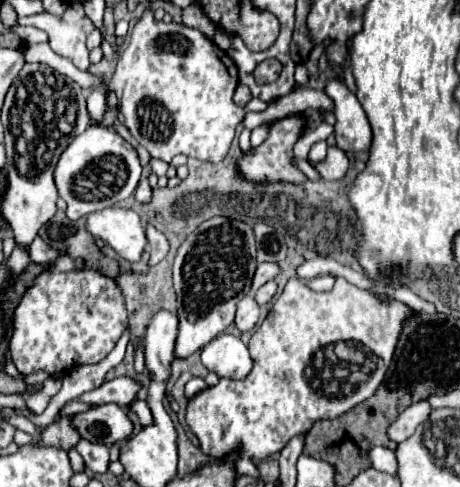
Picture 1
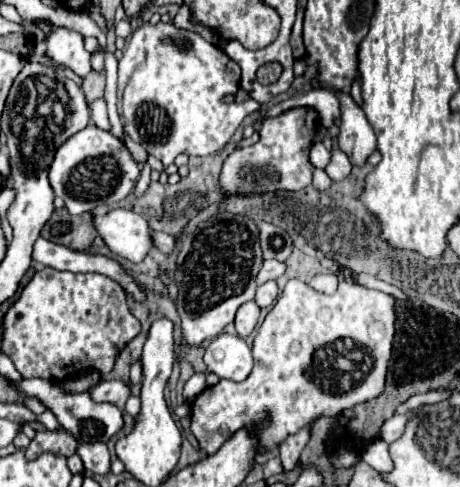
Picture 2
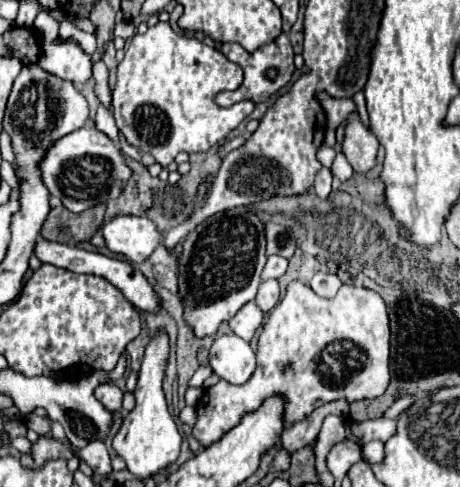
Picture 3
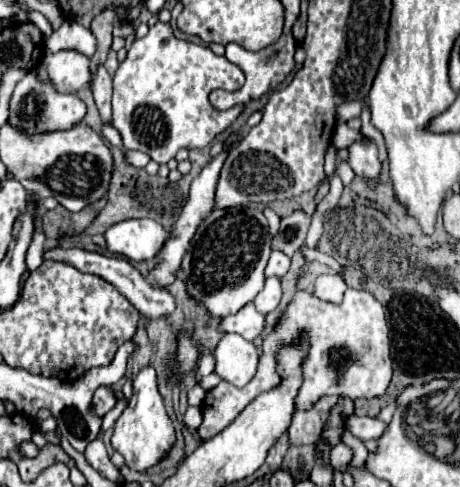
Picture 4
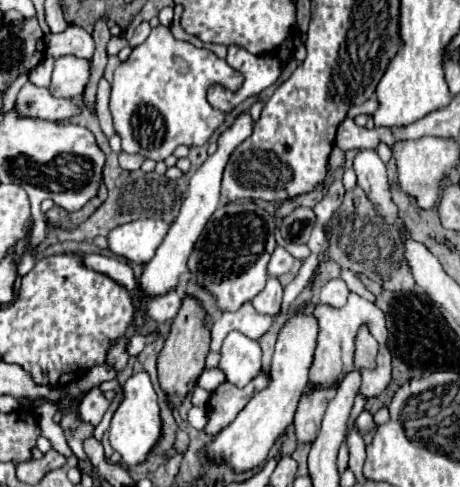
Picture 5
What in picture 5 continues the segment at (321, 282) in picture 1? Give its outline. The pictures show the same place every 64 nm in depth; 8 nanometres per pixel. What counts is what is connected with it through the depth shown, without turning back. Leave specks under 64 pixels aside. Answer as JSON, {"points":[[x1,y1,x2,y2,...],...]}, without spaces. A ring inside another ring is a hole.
{"points":[[334,278,334,280,328,280,322,284,318,298,324,304,330,304,334,308,342,308,346,304,348,294,350,294,350,290,348,290,346,282,342,278]]}

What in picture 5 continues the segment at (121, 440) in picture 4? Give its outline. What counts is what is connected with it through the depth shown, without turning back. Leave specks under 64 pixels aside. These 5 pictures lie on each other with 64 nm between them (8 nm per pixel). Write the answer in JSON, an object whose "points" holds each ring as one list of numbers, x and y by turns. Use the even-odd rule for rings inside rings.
{"points":[[148,372,134,374,124,386,124,402,116,410,112,424,110,424,110,444,116,452,122,454,124,462,128,466,138,466,142,464,150,450,158,444,162,436,162,418,160,418,160,406,158,406,158,396,152,388]]}

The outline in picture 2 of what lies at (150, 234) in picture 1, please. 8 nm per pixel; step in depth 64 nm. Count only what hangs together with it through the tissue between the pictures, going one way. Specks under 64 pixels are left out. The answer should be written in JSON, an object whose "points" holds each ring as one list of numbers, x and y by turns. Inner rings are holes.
{"points":[[152,232,152,244,162,254,168,254,174,248,174,238,170,234,164,234,164,232]]}

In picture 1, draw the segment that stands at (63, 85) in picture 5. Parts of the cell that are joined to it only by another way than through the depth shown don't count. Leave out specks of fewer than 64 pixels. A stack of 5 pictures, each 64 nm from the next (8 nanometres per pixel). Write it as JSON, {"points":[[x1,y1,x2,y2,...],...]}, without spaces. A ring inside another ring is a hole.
{"points":[[72,2,68,10,62,16,52,16,52,14,34,14,28,18,20,20,22,24,32,24,36,28,42,28,48,38,50,46,56,54,66,56,74,62,76,68,88,70,90,60,88,60,88,48,86,48,86,24,92,24,88,20,82,2]]}

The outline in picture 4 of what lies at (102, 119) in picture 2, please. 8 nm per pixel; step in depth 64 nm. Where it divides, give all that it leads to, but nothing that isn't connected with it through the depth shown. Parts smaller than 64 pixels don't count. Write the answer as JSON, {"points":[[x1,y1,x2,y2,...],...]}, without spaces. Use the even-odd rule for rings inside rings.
{"points":[[112,122,102,124,102,134,104,134,104,138,106,138,106,140,108,140,112,146,116,146,116,148,120,148,120,146,122,146,120,132,116,132,116,128,112,126]]}

